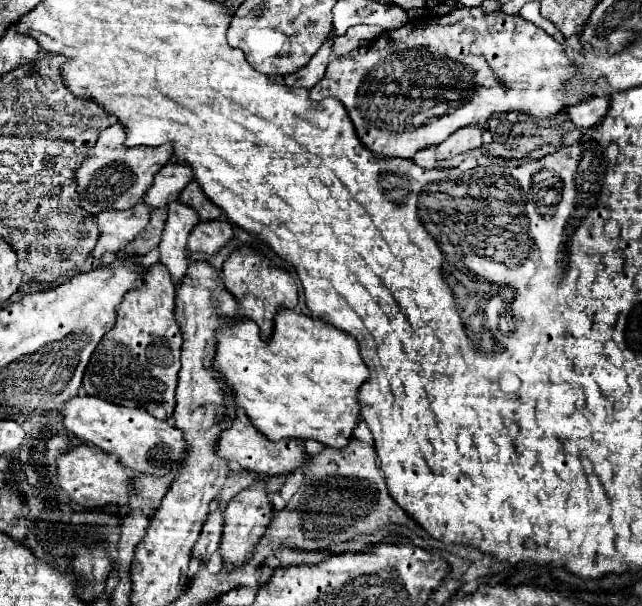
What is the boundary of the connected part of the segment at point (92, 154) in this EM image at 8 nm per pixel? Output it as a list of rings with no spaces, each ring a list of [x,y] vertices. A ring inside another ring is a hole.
[[[114,124],[100,132],[94,148],[88,152],[80,168],[74,172],[74,182],[78,186],[80,204],[88,214],[98,214],[102,210],[128,210],[130,206],[136,206],[146,190],[150,188],[150,182],[154,180],[156,172],[172,158],[172,146],[164,144],[158,148],[150,146],[136,146],[126,148],[124,142],[124,130],[122,126]]]

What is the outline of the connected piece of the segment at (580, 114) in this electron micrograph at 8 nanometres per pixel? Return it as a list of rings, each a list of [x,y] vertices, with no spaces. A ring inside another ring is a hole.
[[[598,96],[598,98],[590,98],[590,102],[580,102],[578,106],[570,106],[566,114],[580,128],[594,128],[606,118],[608,108],[610,108],[610,98]]]

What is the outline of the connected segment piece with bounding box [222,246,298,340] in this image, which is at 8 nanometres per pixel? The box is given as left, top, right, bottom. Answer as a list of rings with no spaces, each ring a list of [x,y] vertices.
[[[242,246],[240,250],[230,254],[222,268],[222,280],[226,290],[238,300],[242,316],[260,326],[262,340],[270,338],[278,310],[294,308],[298,304],[298,290],[294,278],[286,270],[272,266],[260,252],[256,252],[250,246]]]

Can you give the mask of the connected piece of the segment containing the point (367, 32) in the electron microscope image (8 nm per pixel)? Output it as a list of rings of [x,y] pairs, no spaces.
[[[356,25],[350,27],[346,34],[332,38],[334,56],[344,56],[360,47],[362,41],[372,42],[385,31],[379,25]]]

